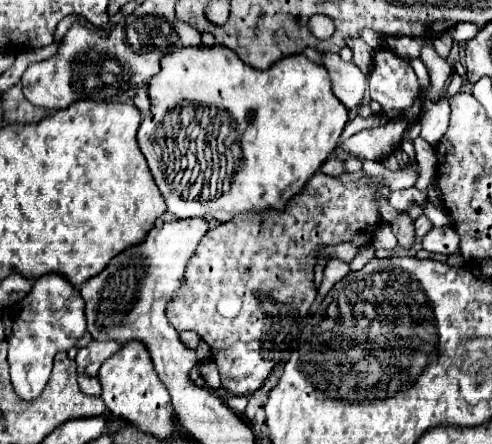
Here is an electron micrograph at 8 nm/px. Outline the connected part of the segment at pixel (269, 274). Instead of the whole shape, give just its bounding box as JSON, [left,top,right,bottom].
[166,172,388,396]

